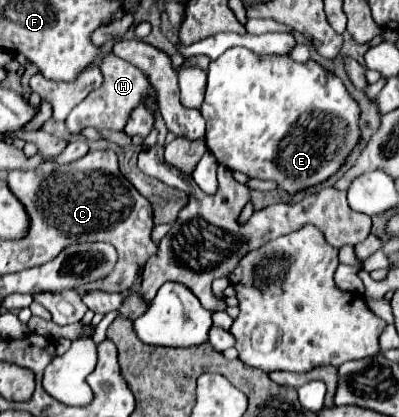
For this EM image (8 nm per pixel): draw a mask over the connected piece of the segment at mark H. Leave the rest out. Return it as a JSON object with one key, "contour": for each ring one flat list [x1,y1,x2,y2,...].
{"contour":[[109,52,103,56,99,70,103,74,101,88,93,90,93,94,89,94,65,120,67,130,75,136,89,126,97,130,121,132,129,120,131,110,135,110,137,106,145,106,147,98,151,98,157,106,157,90,153,90,153,84,149,82,149,78,145,78,145,72,137,70,137,66,133,66,131,62,125,62,123,58,117,58,113,52]]}

